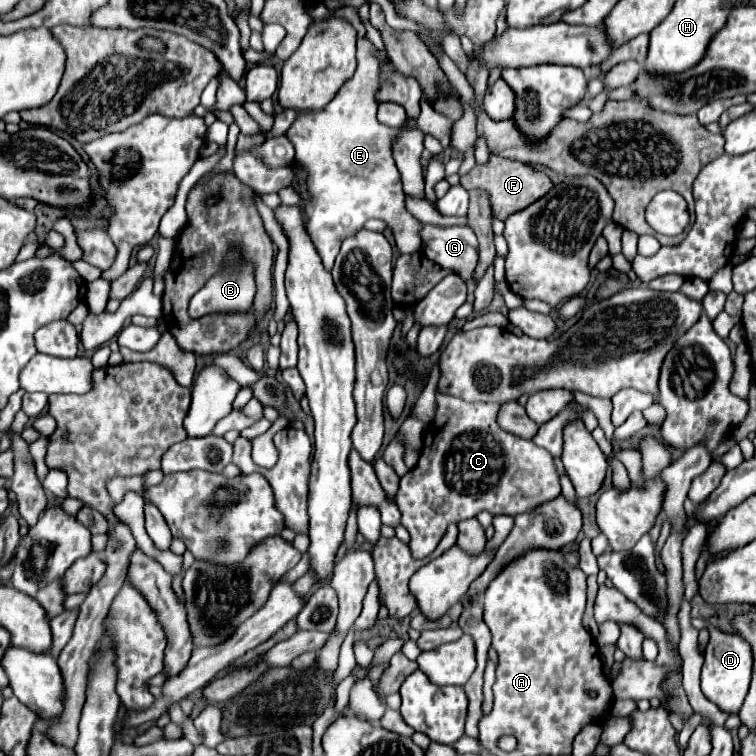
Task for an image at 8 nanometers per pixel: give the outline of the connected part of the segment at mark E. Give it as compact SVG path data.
M366 37L358 39L356 61L358 61L356 73L340 87L340 93L336 93L336 97L320 111L298 113L292 127L284 133L296 149L294 161L306 173L306 187L310 195L308 203L302 209L306 231L328 271L334 265L336 253L340 251L344 237L352 237L354 233L358 233L368 219L382 219L382 221L388 221L388 225L392 225L392 219L396 219L400 213L402 181L392 157L392 145L402 129L386 127L376 119L376 109L378 109L376 95L382 85L382 77L380 77L382 61L378 59L378 47L372 45L372 41L368 41Z

